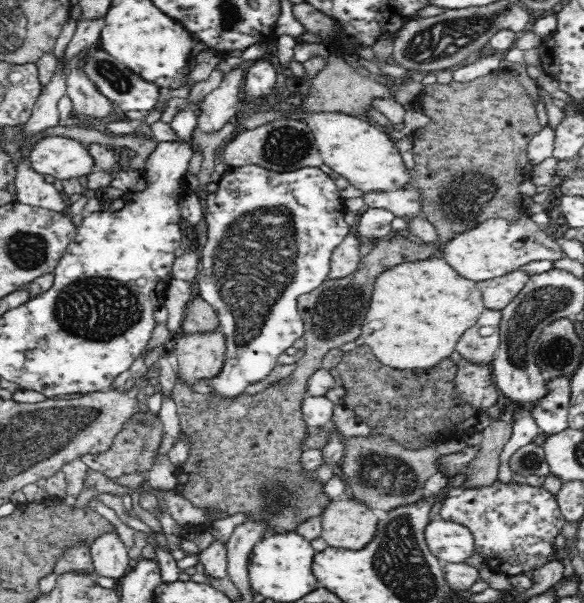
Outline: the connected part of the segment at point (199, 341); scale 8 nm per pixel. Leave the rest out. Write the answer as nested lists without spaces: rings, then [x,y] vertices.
[[[219,328],[173,337],[174,350],[170,354],[178,366],[178,375],[190,385],[217,375],[225,361],[226,340]]]

